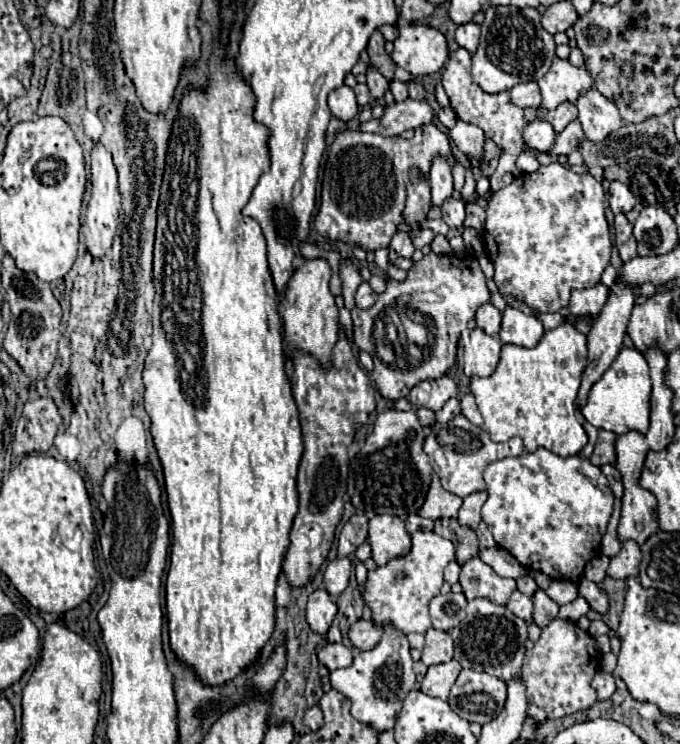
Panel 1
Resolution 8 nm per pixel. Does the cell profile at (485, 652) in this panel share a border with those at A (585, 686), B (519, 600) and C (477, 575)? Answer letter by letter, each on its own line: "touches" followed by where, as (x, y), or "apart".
A: touches (522, 661)
B: touches (515, 614)
C: touches (487, 599)

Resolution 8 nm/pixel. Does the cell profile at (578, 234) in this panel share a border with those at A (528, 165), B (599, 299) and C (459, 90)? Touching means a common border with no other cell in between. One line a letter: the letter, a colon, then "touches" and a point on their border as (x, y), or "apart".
A: touches (532, 171)
B: touches (579, 289)
C: touches (508, 183)

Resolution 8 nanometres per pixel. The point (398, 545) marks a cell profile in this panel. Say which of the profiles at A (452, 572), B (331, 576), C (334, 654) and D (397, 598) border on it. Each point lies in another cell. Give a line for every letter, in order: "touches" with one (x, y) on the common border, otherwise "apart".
A: apart
B: apart
C: apart
D: touches (399, 555)

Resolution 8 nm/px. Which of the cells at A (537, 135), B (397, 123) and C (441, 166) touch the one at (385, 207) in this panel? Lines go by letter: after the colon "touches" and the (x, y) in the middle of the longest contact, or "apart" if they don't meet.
A: apart
B: touches (378, 133)
C: touches (432, 163)

